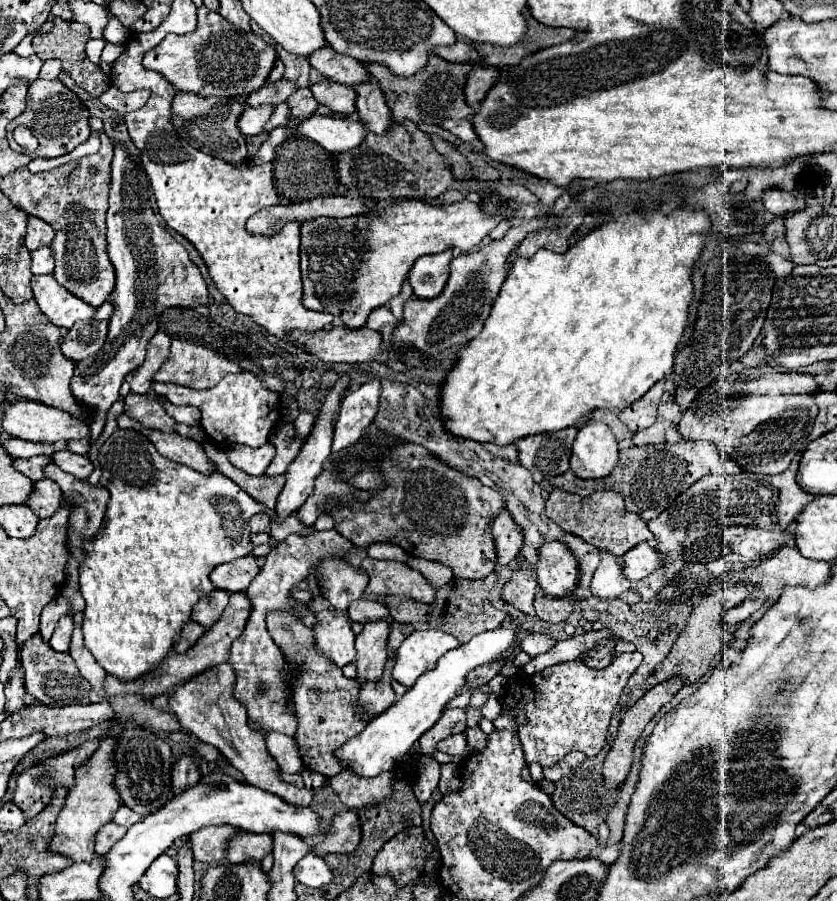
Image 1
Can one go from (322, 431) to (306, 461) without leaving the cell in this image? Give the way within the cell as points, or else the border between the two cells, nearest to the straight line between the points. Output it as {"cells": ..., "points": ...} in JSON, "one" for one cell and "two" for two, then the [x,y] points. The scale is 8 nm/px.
{"cells":"one","points":[[313,449]]}

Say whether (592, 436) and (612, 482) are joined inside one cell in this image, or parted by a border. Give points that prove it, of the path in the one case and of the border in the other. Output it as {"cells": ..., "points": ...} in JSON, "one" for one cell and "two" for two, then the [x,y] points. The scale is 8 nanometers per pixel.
{"cells":"two","points":[[570,469],[583,480],[606,478],[617,465],[618,451]]}

